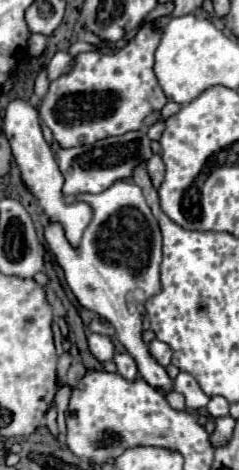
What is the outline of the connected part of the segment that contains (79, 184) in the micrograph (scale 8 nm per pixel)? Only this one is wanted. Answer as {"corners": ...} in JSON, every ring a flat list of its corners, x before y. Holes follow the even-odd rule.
{"corners":[[130,131,120,137,108,137,94,145,84,147,72,147,72,149,60,149,55,141,51,143,51,149,58,157,60,171,64,175,64,195,78,195,78,193,100,193,108,189,118,179,132,177,132,171,146,163,152,157,150,139,144,131],[120,145,120,155,118,155]]}

